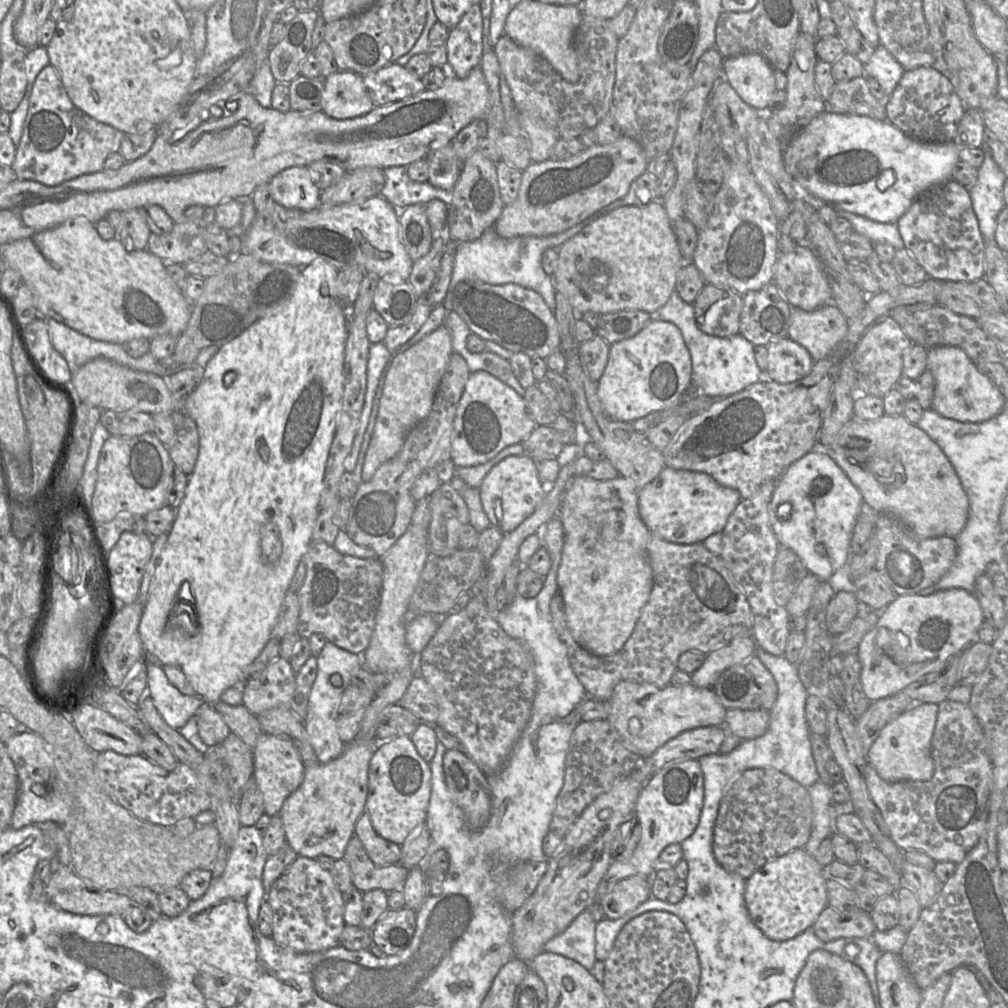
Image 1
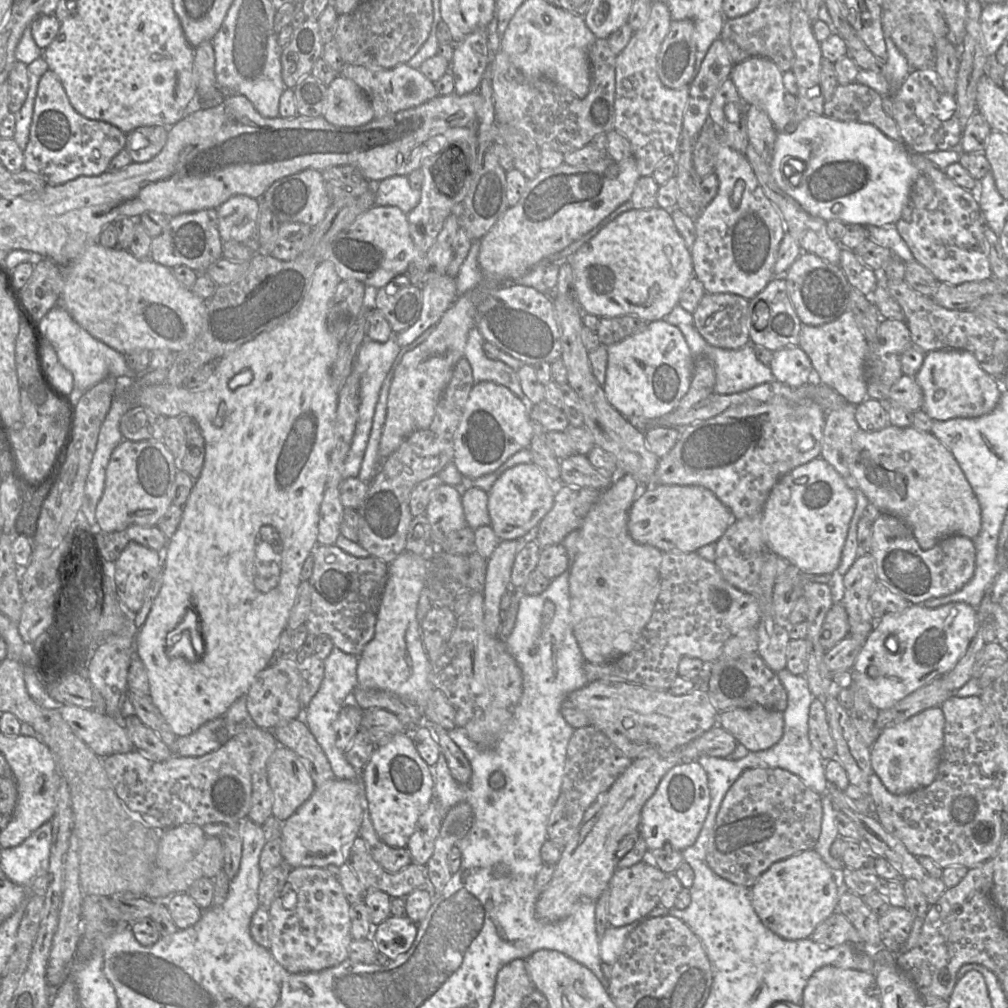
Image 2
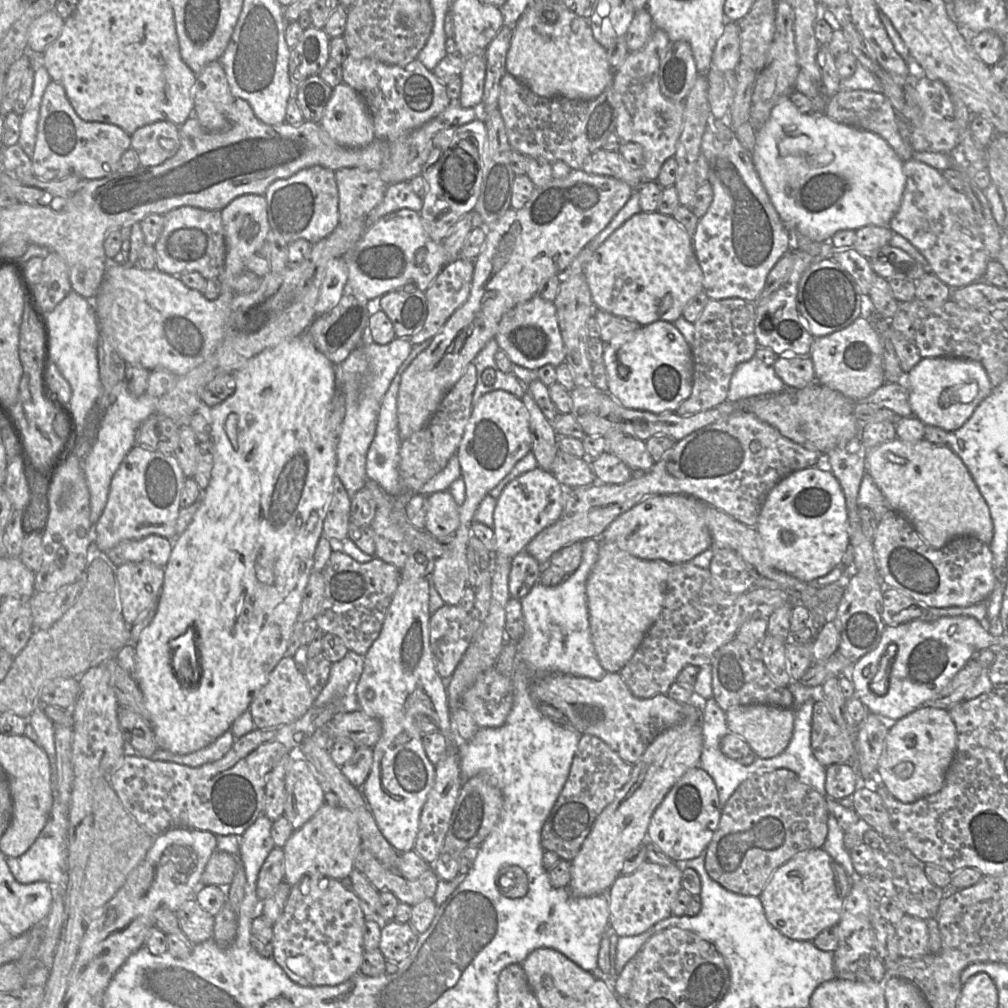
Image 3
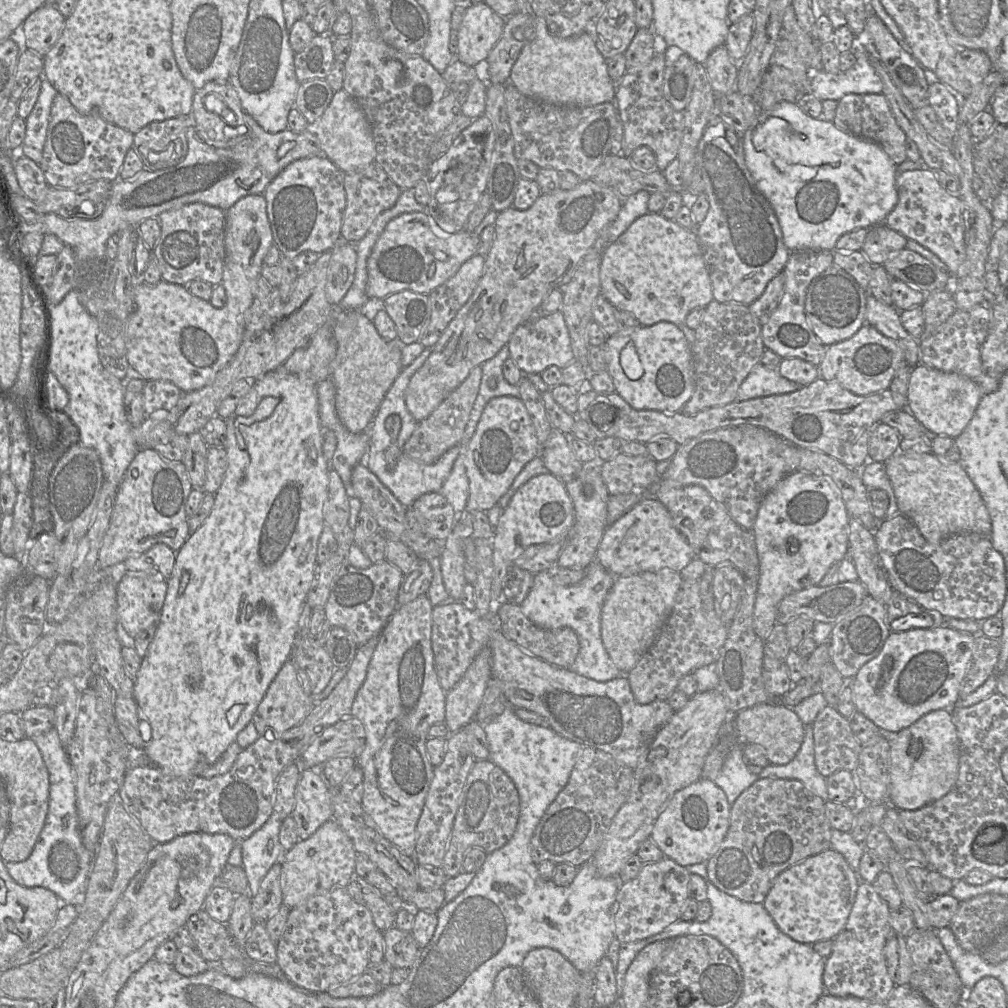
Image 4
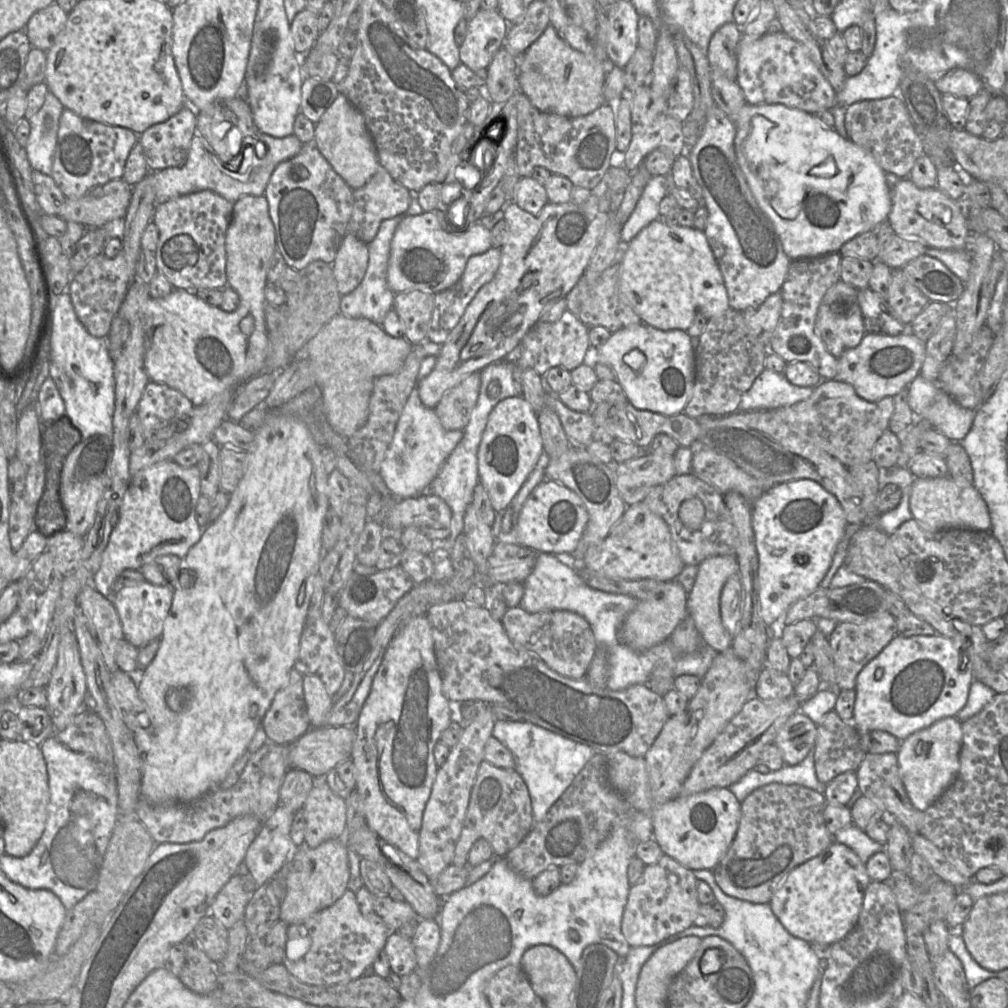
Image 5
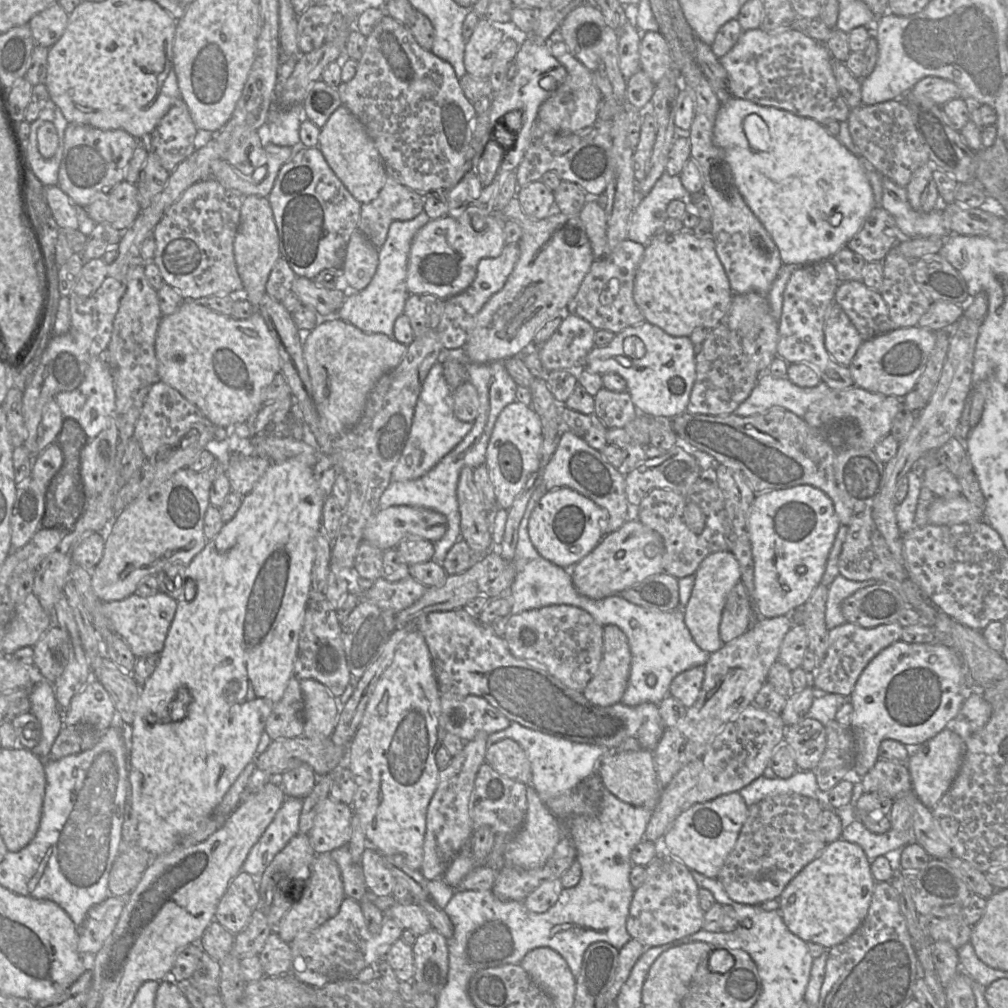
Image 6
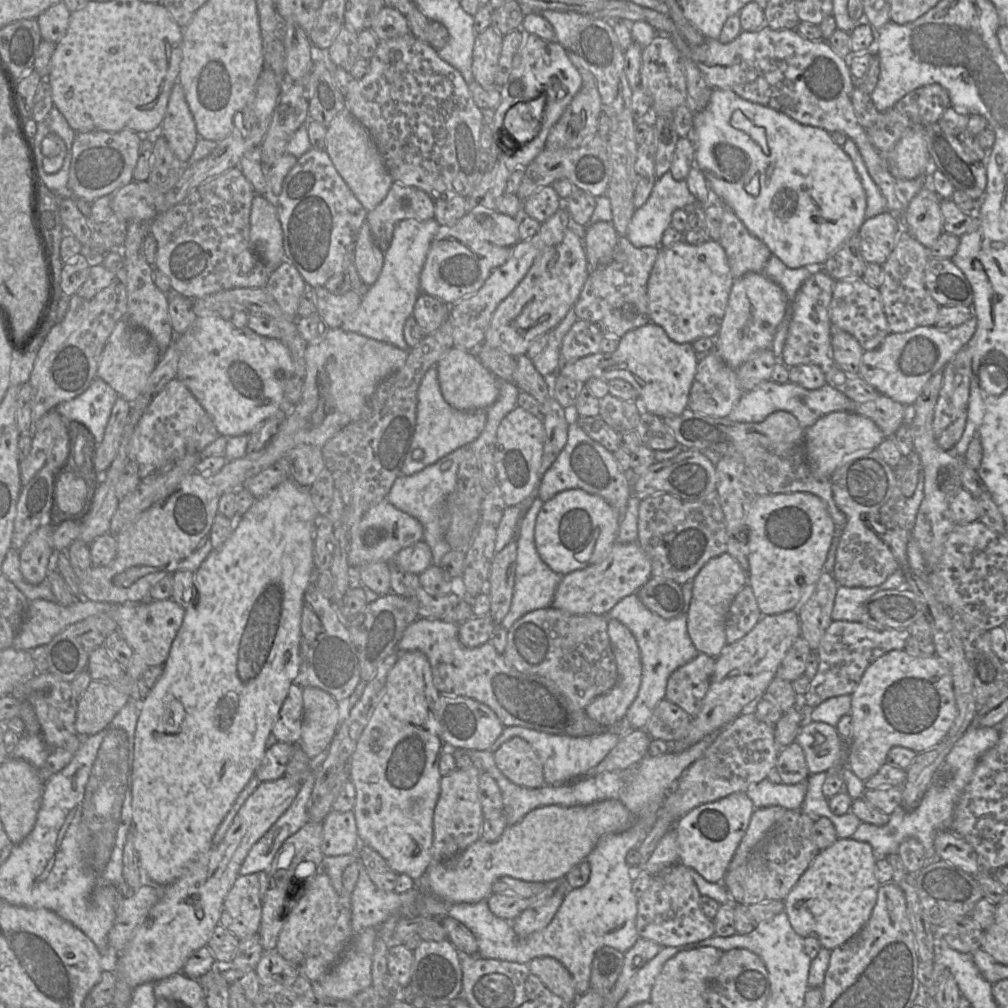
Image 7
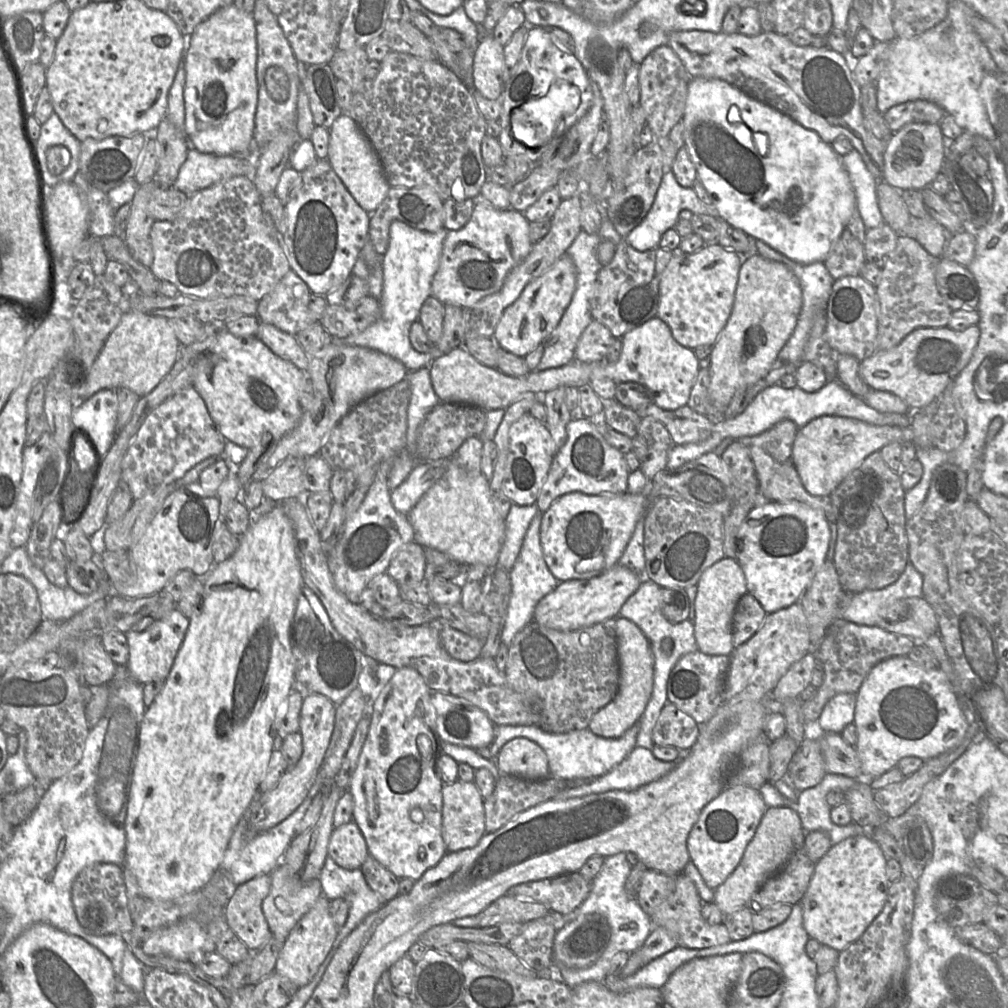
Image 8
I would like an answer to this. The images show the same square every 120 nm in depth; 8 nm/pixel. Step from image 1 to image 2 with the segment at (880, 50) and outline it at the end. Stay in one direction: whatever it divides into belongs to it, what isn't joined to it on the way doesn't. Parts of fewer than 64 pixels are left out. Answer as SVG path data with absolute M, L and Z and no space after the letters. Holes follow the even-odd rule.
M884 34L884 40L888 58L884 64L883 71L881 73L876 73L872 70L859 69L855 80L857 83L864 84L874 89L881 96L894 94L900 88L911 69L905 56L899 51L888 34Z

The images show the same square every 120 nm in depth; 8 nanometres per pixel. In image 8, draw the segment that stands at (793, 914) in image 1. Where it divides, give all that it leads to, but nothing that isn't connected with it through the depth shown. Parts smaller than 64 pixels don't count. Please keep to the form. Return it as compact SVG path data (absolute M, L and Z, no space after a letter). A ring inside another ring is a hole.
M866 834L848 837L830 847L815 863L813 876L799 901L809 938L840 953L862 936L887 900L891 884L886 875L887 859L877 842Z

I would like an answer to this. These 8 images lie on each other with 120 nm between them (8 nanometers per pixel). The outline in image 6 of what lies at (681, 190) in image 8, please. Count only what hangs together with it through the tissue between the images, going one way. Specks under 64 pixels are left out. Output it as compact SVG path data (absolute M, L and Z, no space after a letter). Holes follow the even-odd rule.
M664 172L650 192L633 212L627 239L647 245L663 229L667 216L667 206L672 200L690 203L691 193L683 186L679 175Z

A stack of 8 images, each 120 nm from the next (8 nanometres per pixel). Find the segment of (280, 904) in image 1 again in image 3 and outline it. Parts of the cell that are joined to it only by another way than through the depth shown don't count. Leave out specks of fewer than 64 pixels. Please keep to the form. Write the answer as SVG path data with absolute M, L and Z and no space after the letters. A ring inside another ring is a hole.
M306 875L290 888L284 911L272 925L272 958L300 986L339 985L360 972L365 921L356 895L339 880Z

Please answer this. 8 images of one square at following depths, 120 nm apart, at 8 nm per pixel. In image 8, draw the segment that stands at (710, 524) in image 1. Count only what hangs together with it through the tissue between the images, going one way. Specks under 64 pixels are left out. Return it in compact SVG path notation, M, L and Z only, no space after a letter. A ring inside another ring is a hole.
M617 564L608 572L590 579L559 582L551 593L539 601L533 620L551 629L574 631L617 618L621 607L637 591L642 580L643 575Z

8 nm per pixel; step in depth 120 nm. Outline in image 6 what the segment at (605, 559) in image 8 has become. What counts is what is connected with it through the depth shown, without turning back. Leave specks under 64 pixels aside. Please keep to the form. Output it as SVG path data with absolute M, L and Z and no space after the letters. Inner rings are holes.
M559 487L547 491L536 504L528 521L528 534L538 553L564 569L589 554L604 536L606 509L574 489Z

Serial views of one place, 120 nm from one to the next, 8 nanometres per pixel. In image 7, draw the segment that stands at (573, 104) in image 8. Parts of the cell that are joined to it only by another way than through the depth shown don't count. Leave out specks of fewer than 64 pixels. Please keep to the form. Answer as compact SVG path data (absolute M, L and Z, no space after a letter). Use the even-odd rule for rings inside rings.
M545 95L512 106L504 118L504 130L516 144L534 139L541 129L541 118L546 104Z

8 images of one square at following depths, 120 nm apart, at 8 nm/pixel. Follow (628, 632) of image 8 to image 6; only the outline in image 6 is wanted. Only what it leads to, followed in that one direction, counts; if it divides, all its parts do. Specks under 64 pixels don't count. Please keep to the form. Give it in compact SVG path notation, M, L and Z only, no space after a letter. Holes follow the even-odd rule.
M616 625L603 627L603 653L598 670L585 687L585 698L607 707L621 702L631 669L631 652L626 635Z

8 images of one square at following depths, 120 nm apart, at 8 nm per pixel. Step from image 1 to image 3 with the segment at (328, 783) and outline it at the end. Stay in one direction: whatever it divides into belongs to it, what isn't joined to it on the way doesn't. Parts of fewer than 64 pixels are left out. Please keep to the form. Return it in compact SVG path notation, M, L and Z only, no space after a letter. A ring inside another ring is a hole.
M325 803L301 828L294 830L283 847L284 879L290 887L306 875L322 875L341 880L350 876L361 844L355 815L346 808Z

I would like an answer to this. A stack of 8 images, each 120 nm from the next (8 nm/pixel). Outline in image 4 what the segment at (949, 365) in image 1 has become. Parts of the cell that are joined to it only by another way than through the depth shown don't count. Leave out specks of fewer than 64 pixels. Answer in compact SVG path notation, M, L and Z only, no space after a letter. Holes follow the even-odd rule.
M921 363L910 370L907 409L930 435L958 437L971 421L982 396L978 384L960 374L940 371Z

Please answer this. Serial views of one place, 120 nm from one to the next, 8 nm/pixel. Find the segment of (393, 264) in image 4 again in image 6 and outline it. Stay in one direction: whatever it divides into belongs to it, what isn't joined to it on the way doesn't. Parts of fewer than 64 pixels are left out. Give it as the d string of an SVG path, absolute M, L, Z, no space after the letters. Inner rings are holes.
M469 213L459 217L431 219L414 236L407 266L406 286L411 294L432 294L447 299L466 290L474 281L477 266L483 258L501 255L506 242L503 227L489 215L483 230L474 230Z

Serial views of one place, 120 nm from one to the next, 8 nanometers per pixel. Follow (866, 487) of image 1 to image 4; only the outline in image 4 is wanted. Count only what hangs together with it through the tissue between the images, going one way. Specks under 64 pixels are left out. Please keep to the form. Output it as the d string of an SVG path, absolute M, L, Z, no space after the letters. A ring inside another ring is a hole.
M899 449L884 462L899 512L917 526L923 537L931 544L961 534L974 533L991 540L992 522L988 509L958 462L947 462L933 452L905 454Z

